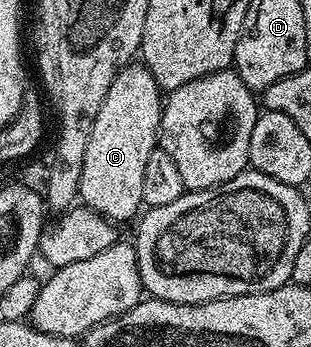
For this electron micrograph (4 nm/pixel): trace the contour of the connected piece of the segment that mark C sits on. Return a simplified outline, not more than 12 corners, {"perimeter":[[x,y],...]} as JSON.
{"perimeter":[[141,62],[108,85],[78,199],[115,224],[143,206],[164,92]]}

